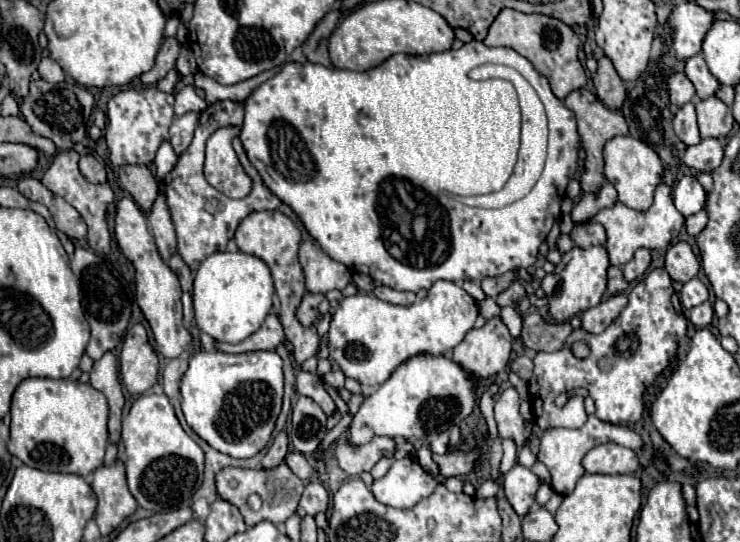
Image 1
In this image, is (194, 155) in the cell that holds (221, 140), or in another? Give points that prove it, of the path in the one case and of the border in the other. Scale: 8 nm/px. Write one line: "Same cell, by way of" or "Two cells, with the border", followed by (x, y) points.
Two cells, with the border (241, 126), (217, 128), (205, 146), (204, 177), (212, 187), (215, 187), (218, 191), (231, 198)

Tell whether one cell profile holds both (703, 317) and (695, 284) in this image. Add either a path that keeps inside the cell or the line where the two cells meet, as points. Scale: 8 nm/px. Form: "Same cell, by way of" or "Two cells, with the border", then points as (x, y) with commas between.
Two cells, with the border (686, 311), (689, 311), (690, 309), (692, 309), (692, 307), (697, 307), (698, 305), (701, 305), (702, 303), (709, 301)

